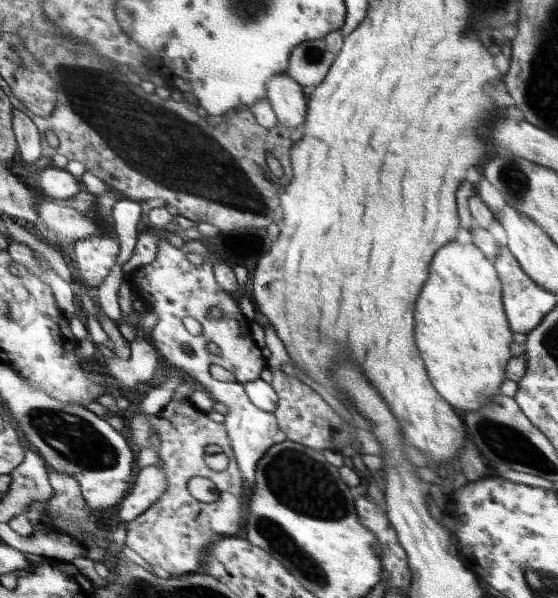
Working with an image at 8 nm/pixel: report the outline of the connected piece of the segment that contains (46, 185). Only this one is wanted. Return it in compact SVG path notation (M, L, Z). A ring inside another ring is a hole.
M49 165L39 170L40 190L52 200L53 198L66 200L72 198L82 189L80 179L68 173L66 169Z

